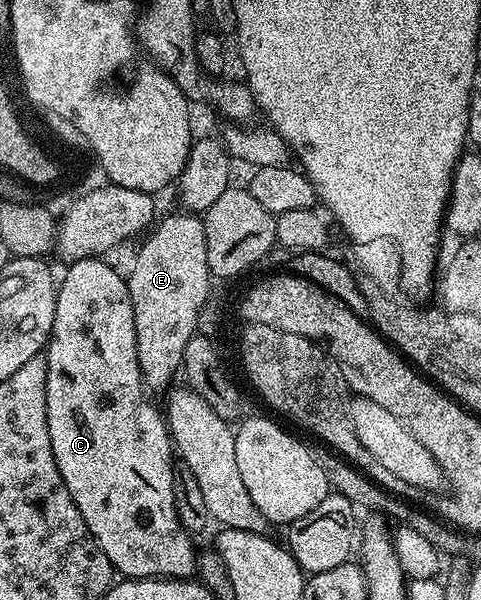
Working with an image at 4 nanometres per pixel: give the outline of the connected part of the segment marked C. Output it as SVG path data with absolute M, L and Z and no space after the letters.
M81 257L67 266L64 278L61 276L56 291L56 314L52 335L46 346L46 360L48 374L46 375L46 417L50 431L50 443L54 451L54 459L58 463L58 471L98 547L110 559L113 570L124 579L143 579L145 577L166 577L169 579L188 579L196 573L198 560L197 550L192 550L193 538L180 525L176 510L176 480L172 474L174 468L174 446L172 434L168 432L168 422L165 414L156 410L151 401L149 390L144 384L144 376L140 370L138 359L138 339L135 337L134 303L131 302L131 293L125 274L119 273L112 265L107 265L100 257Z

